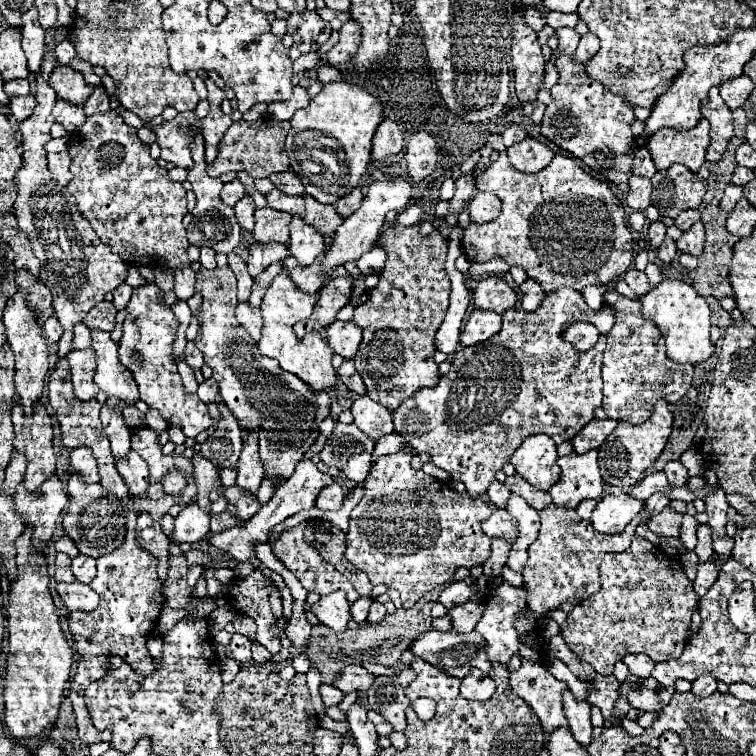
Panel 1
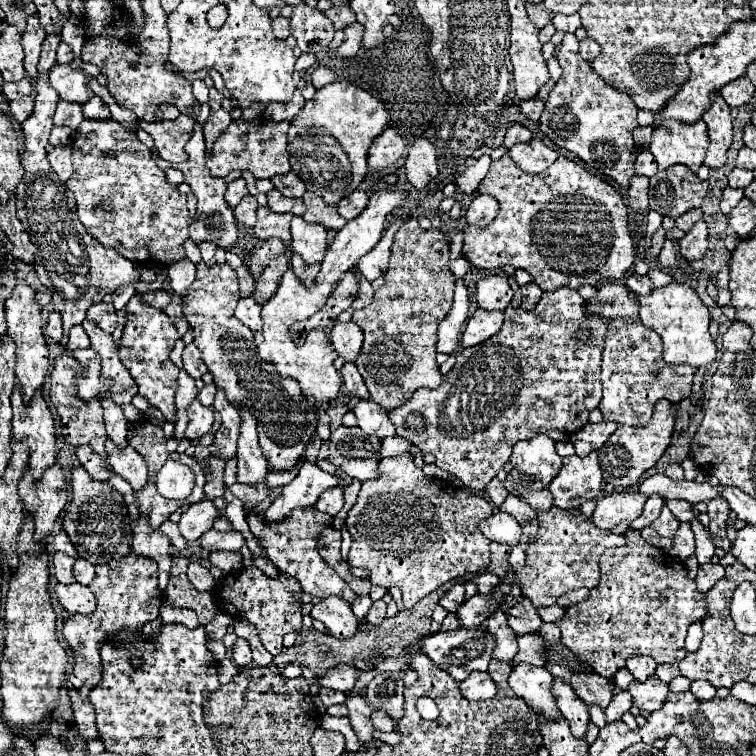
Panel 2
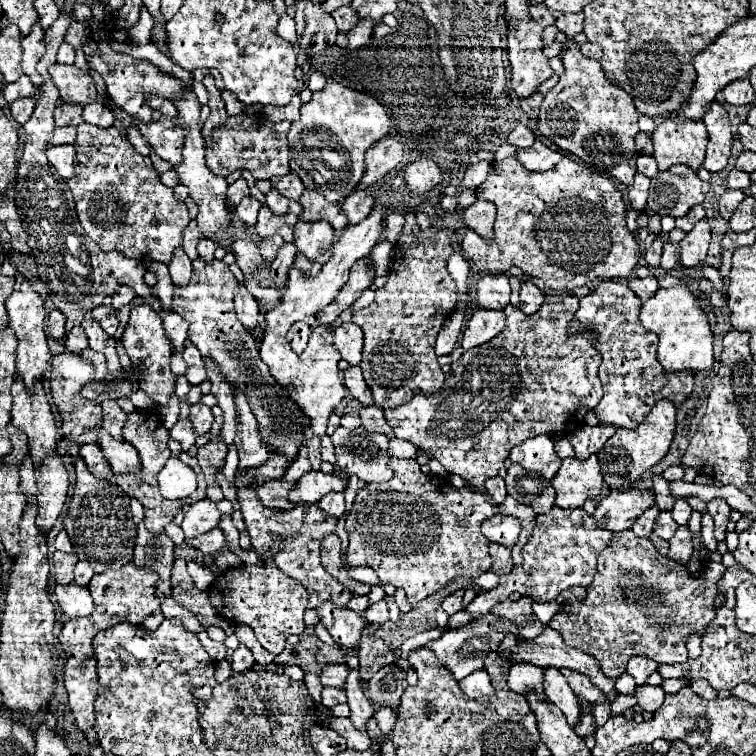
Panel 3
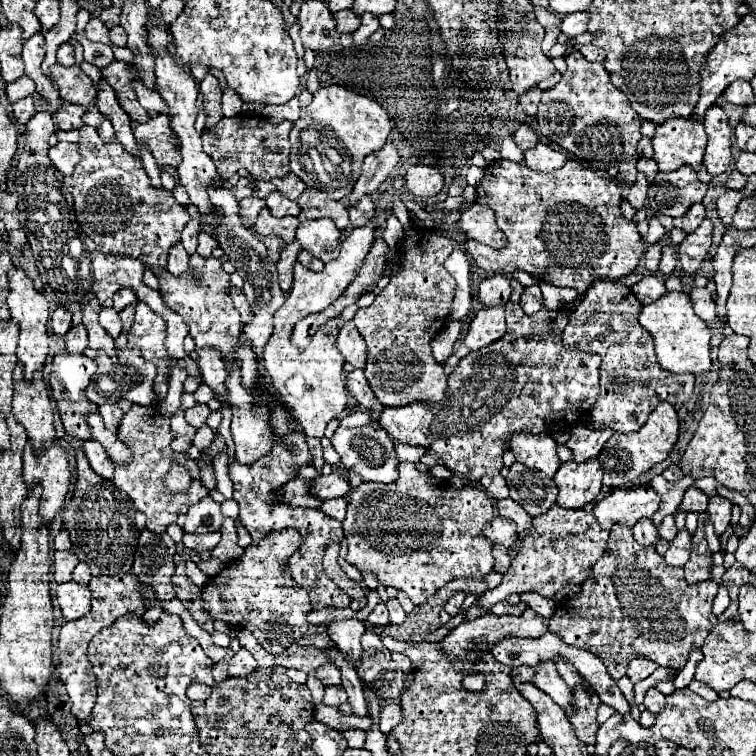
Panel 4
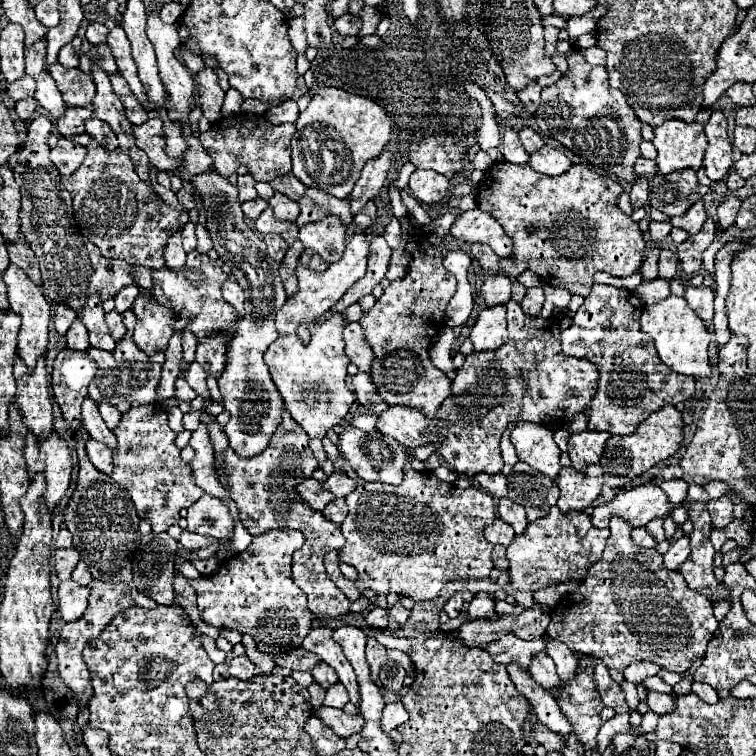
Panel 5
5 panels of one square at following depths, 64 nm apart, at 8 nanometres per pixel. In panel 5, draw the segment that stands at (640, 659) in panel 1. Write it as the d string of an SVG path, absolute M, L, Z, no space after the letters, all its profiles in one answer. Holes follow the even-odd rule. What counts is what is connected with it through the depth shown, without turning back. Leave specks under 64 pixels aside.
M632 662L626 670L624 670L624 678L632 684L638 684L642 682L644 678L648 676L654 676L656 672L660 670L658 664L652 664L652 662Z

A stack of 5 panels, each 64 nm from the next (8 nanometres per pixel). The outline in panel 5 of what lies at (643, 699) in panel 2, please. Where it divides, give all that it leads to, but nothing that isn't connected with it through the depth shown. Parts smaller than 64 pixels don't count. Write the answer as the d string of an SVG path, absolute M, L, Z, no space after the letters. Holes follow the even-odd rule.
M650 690L650 692L648 692L648 698L646 698L646 704L650 706L652 712L656 712L656 714L666 714L666 712L672 712L672 710L674 710L674 696L670 696L670 694L660 694L660 692Z

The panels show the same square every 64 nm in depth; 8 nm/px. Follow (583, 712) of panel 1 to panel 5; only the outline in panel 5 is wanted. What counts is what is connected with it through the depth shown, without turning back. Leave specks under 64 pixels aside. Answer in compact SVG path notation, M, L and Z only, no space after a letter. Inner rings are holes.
M536 654L536 658L532 660L532 666L530 666L528 670L530 670L532 678L534 678L544 690L548 690L550 694L558 694L558 692L560 692L562 680L558 678L556 666L554 666L554 662L552 662L552 658L550 658L548 654Z

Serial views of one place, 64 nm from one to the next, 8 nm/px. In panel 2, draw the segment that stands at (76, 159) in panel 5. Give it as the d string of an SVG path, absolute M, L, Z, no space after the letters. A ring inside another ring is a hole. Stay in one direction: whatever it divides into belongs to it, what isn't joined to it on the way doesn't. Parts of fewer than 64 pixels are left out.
M56 146L54 150L48 152L50 166L58 174L60 182L66 182L72 176L72 158L70 158L70 152L72 152L70 146Z

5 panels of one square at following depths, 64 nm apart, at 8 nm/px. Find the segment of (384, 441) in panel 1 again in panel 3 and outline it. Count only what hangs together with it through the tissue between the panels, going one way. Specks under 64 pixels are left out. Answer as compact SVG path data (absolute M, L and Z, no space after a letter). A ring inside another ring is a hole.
M390 438L388 456L396 456L396 458L416 458L416 452L418 452L418 448L414 448L412 444L408 444L406 440Z

